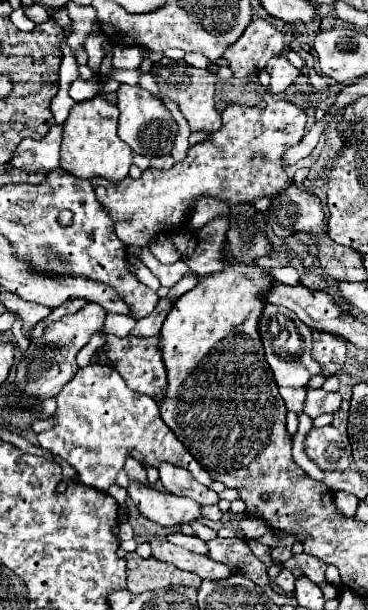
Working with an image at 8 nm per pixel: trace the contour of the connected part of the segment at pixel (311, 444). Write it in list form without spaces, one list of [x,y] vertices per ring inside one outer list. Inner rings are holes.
[[[333,425],[321,429],[313,427],[305,439],[305,453],[323,471],[345,471],[351,467],[351,445],[343,441]]]

